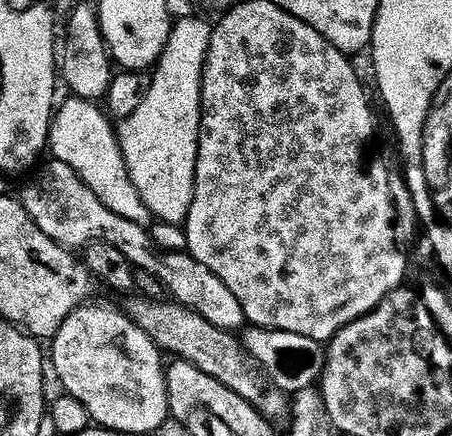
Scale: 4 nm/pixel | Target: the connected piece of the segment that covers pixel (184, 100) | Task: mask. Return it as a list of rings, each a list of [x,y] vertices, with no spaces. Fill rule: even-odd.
[[[177,17],[172,22],[165,50],[151,71],[153,81],[151,77],[139,107],[135,107],[131,115],[122,118],[115,129],[127,175],[135,191],[139,191],[139,199],[145,204],[150,218],[157,220],[158,217],[161,223],[169,227],[177,227],[184,222],[193,194],[197,140],[201,126],[201,76],[212,30],[213,25],[201,17]]]

